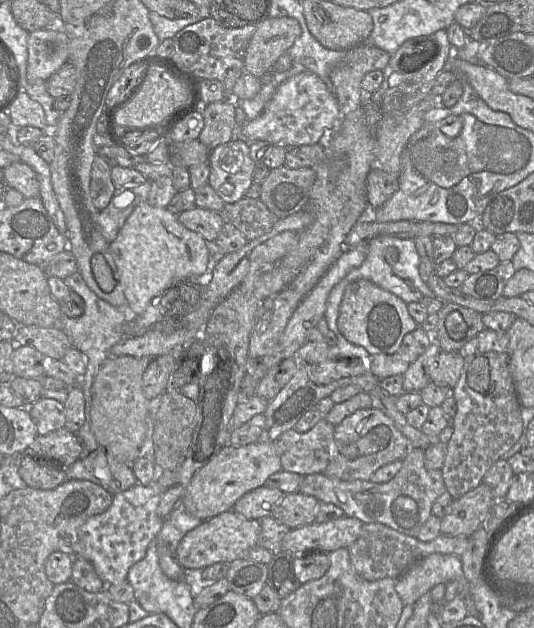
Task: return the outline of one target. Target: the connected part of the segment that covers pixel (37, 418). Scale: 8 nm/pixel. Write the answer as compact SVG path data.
M41 398L27 409L36 425L38 435L65 428L65 408L61 402L51 398Z

